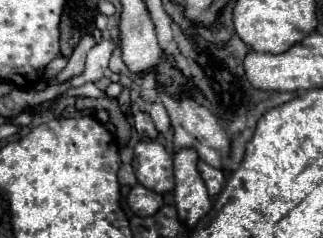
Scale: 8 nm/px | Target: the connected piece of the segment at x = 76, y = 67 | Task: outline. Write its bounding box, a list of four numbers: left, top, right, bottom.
[56,35,96,83]

